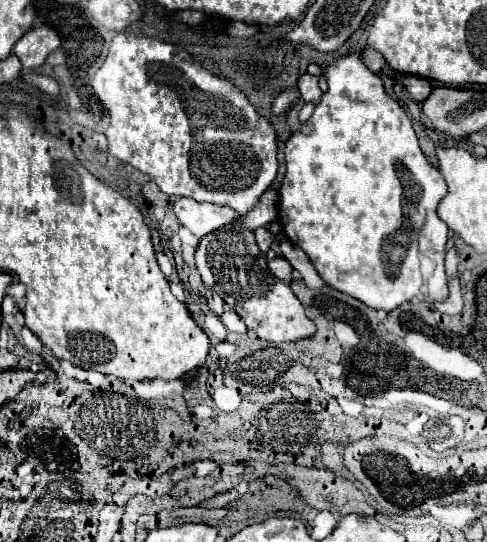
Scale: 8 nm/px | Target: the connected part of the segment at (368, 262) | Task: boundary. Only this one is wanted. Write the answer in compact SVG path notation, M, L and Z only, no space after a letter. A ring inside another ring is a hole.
M353 53L349 57L343 57L337 63L333 63L331 67L327 67L325 69L325 77L327 77L327 83L329 83L329 91L321 95L321 101L315 105L315 111L309 117L309 121L301 123L301 127L291 135L291 139L285 145L287 173L285 173L285 179L281 183L281 191L279 191L281 193L281 197L279 197L279 217L281 217L283 233L287 235L287 239L291 243L301 247L309 255L309 259L313 261L317 273L325 279L327 285L331 285L331 287L335 287L335 289L339 289L339 291L363 301L365 305L369 305L373 309L393 311L401 303L411 301L413 297L433 299L433 301L435 299L445 299L447 297L447 277L445 277L443 259L445 259L445 243L447 243L447 225L437 217L437 205L441 203L441 197L445 197L445 193L447 193L445 179L425 159L425 155L423 155L423 151L419 147L415 129L413 129L411 119L407 117L405 109L385 93L381 77L377 73L371 73L359 61L357 53ZM407 191L417 191L411 201L407 199Z

